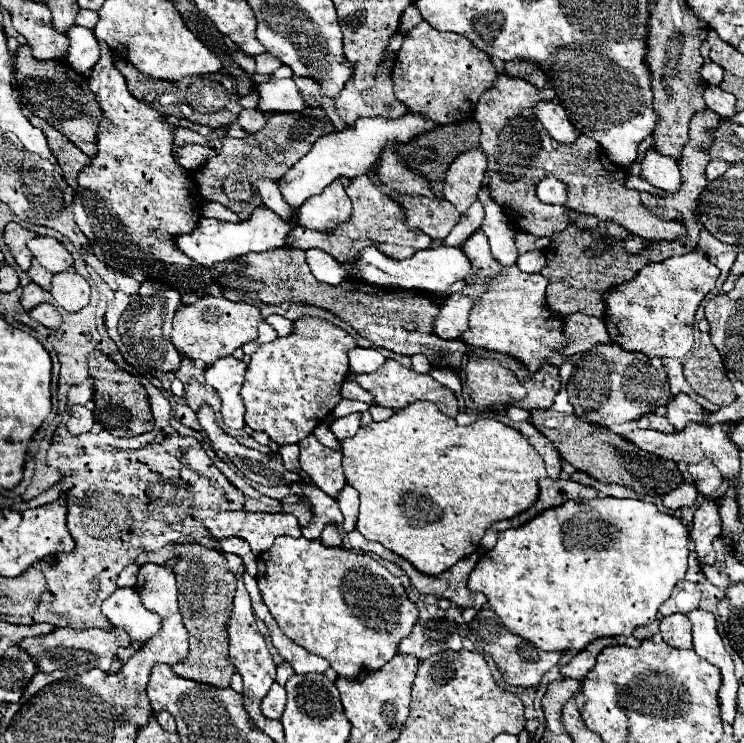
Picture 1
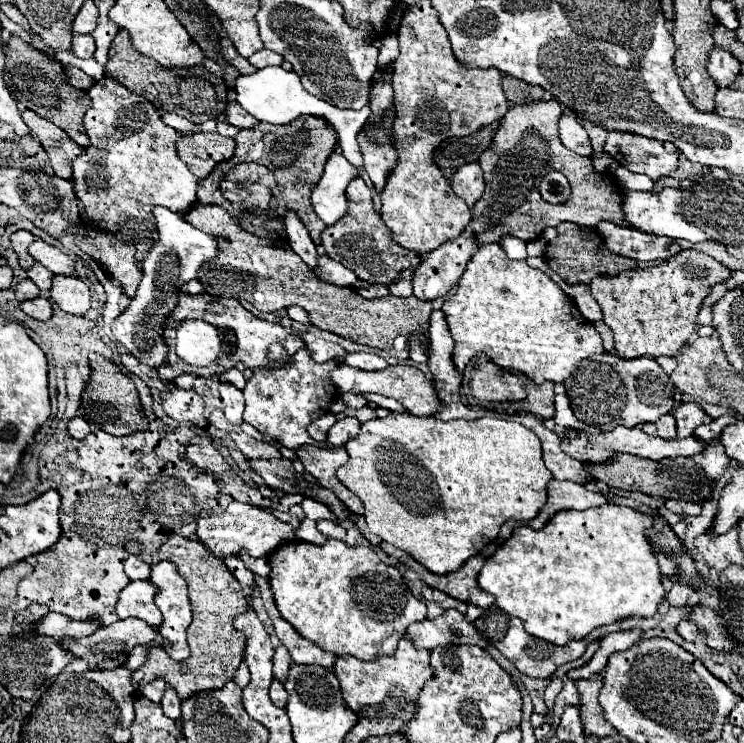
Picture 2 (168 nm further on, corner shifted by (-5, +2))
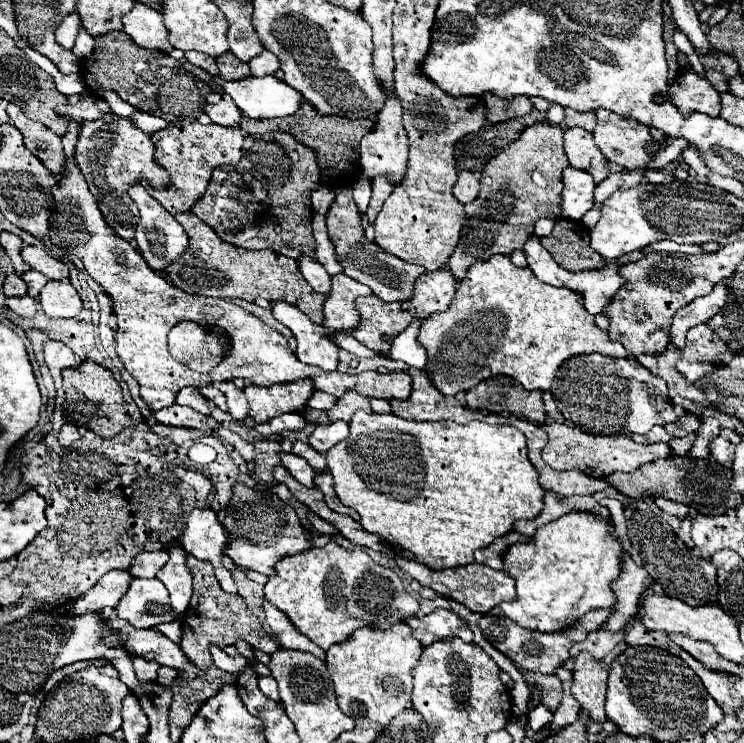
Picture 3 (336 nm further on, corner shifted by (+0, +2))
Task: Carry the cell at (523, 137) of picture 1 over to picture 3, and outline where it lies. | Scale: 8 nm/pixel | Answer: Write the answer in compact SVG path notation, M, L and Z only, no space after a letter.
M533 124L525 128L515 144L485 166L481 172L481 192L473 202L465 204L467 220L463 222L457 250L447 262L457 282L465 278L469 266L485 262L493 254L509 256L513 250L521 250L533 234L535 220L561 218L561 170L565 166L569 166L569 162L563 150L563 130L551 124Z

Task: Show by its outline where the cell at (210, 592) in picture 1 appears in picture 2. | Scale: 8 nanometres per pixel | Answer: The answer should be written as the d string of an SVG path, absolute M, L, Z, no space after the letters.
M172 536L166 544L162 544L154 554L138 554L144 562L162 562L168 560L176 566L178 574L188 582L188 596L192 606L192 624L188 626L188 644L190 644L190 658L184 662L172 660L162 648L150 650L150 658L146 666L134 672L134 686L142 688L146 682L154 680L156 676L164 678L180 698L186 698L194 692L202 692L208 688L222 688L226 682L234 678L238 664L242 662L244 652L244 636L232 628L232 618L246 610L248 600L232 576L228 566L222 558L214 556L204 544L186 540L182 536Z

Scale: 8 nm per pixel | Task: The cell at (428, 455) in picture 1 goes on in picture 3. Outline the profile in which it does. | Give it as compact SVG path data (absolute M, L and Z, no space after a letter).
M357 410L349 422L349 436L345 440L341 440L339 444L335 444L329 452L327 452L327 470L333 476L335 482L335 492L341 504L353 508L359 512L361 516L361 526L367 532L379 534L383 540L387 542L397 542L401 544L401 548L409 554L413 554L413 558L417 562L427 564L433 570L443 570L443 568L455 568L455 566L467 566L471 562L475 562L473 554L479 548L489 546L495 538L507 534L513 530L513 524L521 518L535 518L541 508L543 508L543 490L537 482L537 470L533 470L533 464L529 464L527 458L527 448L525 448L525 436L513 428L513 426L491 426L479 420L467 422L467 424L457 424L453 420L439 420L439 422L409 422L405 418L399 418L395 414L367 414L363 410Z

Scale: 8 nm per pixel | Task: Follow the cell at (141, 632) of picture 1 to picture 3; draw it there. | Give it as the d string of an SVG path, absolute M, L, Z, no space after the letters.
M135 578L117 606L117 616L135 628L155 628L161 622L177 618L169 602L169 592L157 578Z

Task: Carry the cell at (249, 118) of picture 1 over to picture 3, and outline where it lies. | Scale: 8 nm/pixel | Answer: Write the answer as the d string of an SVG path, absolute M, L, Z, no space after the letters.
M211 92L205 98L205 108L203 112L211 118L213 124L223 124L223 126L237 126L241 120L241 110L235 106L235 102L229 98L225 92Z

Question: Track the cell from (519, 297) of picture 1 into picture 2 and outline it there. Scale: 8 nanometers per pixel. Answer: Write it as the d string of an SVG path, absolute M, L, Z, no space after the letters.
M494 242L478 246L458 282L458 292L444 302L442 312L446 314L448 328L452 332L452 338L456 340L454 362L460 372L472 356L486 354L502 368L524 372L536 384L542 384L546 380L564 382L566 378L570 378L574 366L578 366L580 360L604 352L598 330L594 330L594 326L584 320L584 316L572 302L566 302L562 288L542 270L530 268L526 260L510 260L500 244Z

